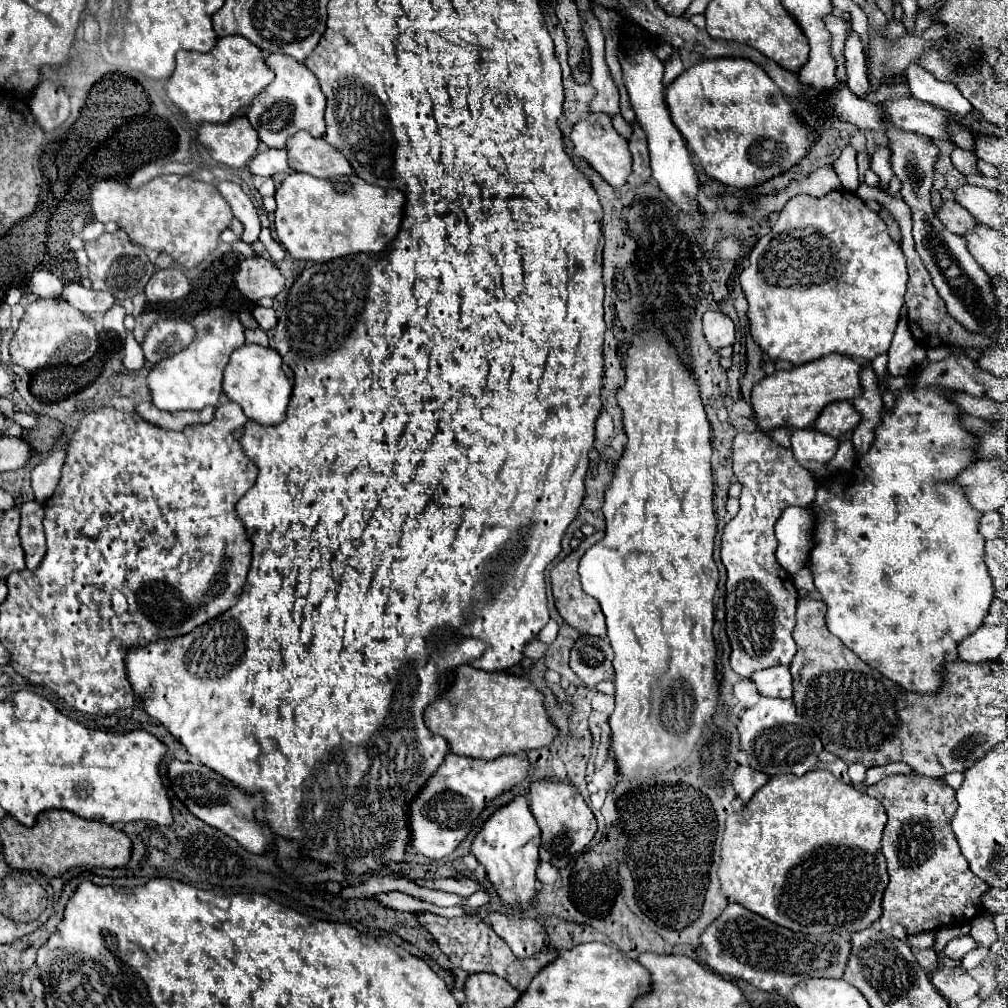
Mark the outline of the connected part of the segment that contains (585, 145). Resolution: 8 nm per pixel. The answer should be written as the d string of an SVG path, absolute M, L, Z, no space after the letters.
M592 113L590 119L584 119L574 125L570 139L574 143L574 153L586 159L612 187L622 187L628 181L628 175L632 173L632 153L628 149L628 141L620 137L612 127L610 115Z

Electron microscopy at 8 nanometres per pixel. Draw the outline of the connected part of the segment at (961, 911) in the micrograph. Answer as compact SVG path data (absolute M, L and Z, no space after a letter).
M890 775L876 785L870 785L866 795L878 799L888 813L882 851L888 863L890 883L884 891L884 913L878 927L884 933L890 933L892 925L900 923L910 935L916 935L938 927L972 921L982 909L980 897L986 893L988 885L980 877L974 877L966 865L966 857L962 857L950 827L956 813L954 789L950 789L944 779Z

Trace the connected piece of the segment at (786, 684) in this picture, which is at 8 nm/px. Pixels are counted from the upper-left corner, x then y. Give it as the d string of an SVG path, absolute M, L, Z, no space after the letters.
M774 665L774 669L760 669L752 675L752 681L764 697L792 697L790 667Z

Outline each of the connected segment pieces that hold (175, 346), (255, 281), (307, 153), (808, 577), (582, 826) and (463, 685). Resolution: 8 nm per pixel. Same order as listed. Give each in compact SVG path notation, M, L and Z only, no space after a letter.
M162 319L150 327L144 341L140 343L144 351L144 359L150 365L186 349L194 339L196 331L190 323L180 319Z
M256 255L240 261L236 285L250 301L256 303L262 297L276 297L284 289L284 283L284 275L270 259Z
M298 131L286 143L288 149L288 163L294 171L308 173L312 177L338 177L354 173L350 161L338 153L330 143L322 137L310 137L306 131Z
M808 567L800 569L800 573L794 575L792 579L794 579L794 585L796 585L798 589L804 589L804 591L808 591L808 593L814 591L814 579L812 579L812 573L810 573Z
M534 781L528 803L542 831L540 859L548 861L556 869L564 869L566 865L576 861L576 857L584 853L586 845L596 833L596 817L582 799L582 795L578 795L572 785L560 781Z
M462 665L452 683L438 701L426 707L424 721L432 733L448 739L450 751L456 755L496 759L506 753L528 753L552 745L560 733L546 709L542 691L530 679Z

